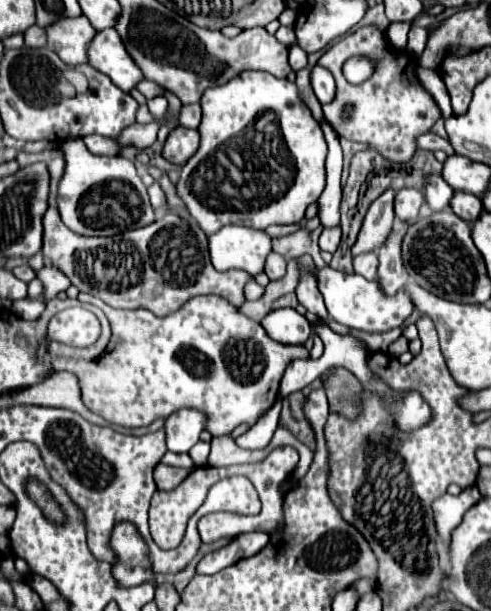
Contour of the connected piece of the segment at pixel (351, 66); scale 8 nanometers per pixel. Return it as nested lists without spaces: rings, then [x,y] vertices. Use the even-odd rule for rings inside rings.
[[[365,55],[351,57],[343,65],[343,75],[349,83],[363,83],[373,75],[373,71],[375,71],[375,61]]]

